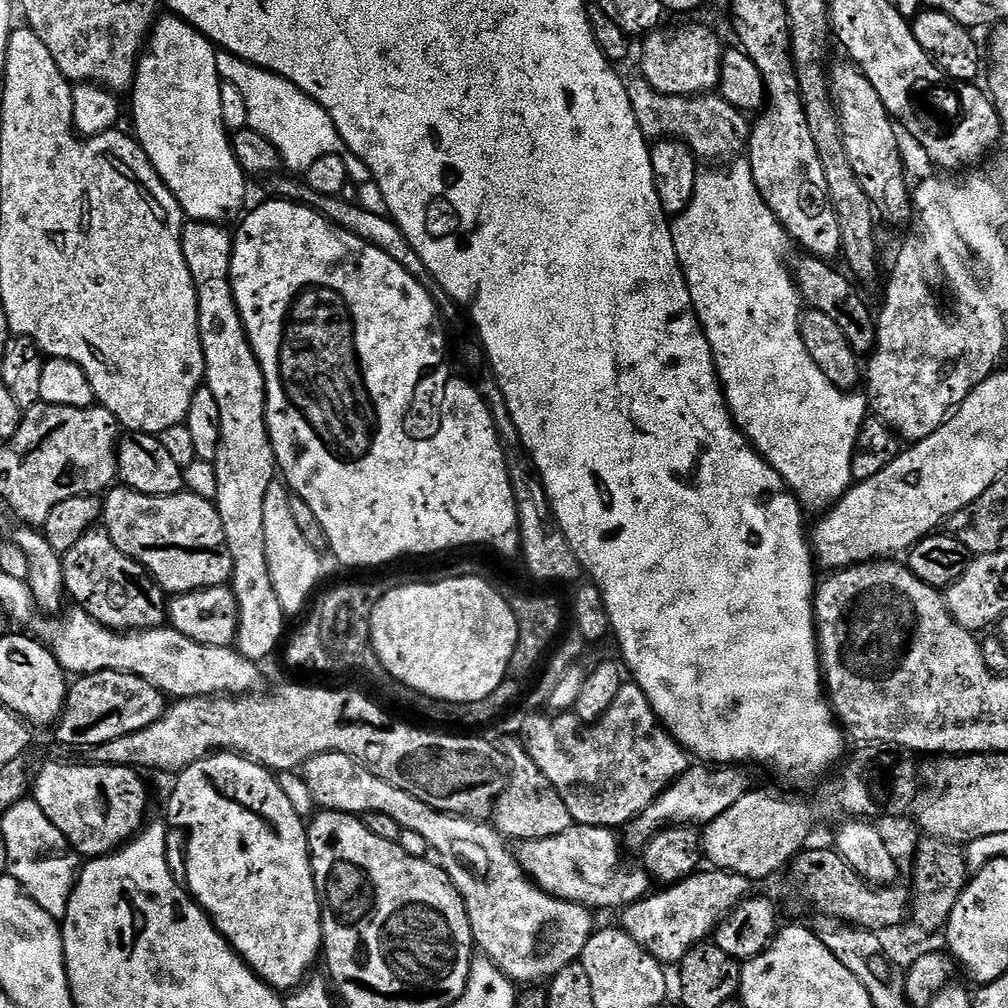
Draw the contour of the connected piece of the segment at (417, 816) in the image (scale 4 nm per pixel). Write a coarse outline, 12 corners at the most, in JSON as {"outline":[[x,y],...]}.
{"outline":[[311,756],[321,809],[390,814],[452,860],[475,947],[520,986],[581,959],[593,909],[544,892],[491,823],[353,756]]}

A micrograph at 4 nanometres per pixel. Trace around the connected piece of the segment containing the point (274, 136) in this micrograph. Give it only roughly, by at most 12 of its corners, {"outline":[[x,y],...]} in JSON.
{"outline":[[223,50],[221,81],[289,173],[345,151],[330,114],[294,82]]}

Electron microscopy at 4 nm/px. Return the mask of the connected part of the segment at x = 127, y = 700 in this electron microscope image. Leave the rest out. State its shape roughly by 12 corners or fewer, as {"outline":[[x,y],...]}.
{"outline":[[102,670],[68,689],[56,740],[91,750],[170,707],[138,674]]}

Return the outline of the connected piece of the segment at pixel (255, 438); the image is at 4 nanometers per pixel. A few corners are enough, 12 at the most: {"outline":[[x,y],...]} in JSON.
{"outline":[[184,225],[206,386],[235,651],[285,639],[262,509],[277,479],[264,371],[232,293],[231,231]]}

